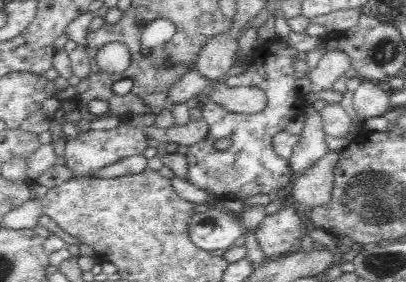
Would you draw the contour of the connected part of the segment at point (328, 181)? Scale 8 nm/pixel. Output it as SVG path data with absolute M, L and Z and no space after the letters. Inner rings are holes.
M329 150L301 175L294 177L290 200L311 208L328 203L332 197L336 167L341 163L341 152Z

